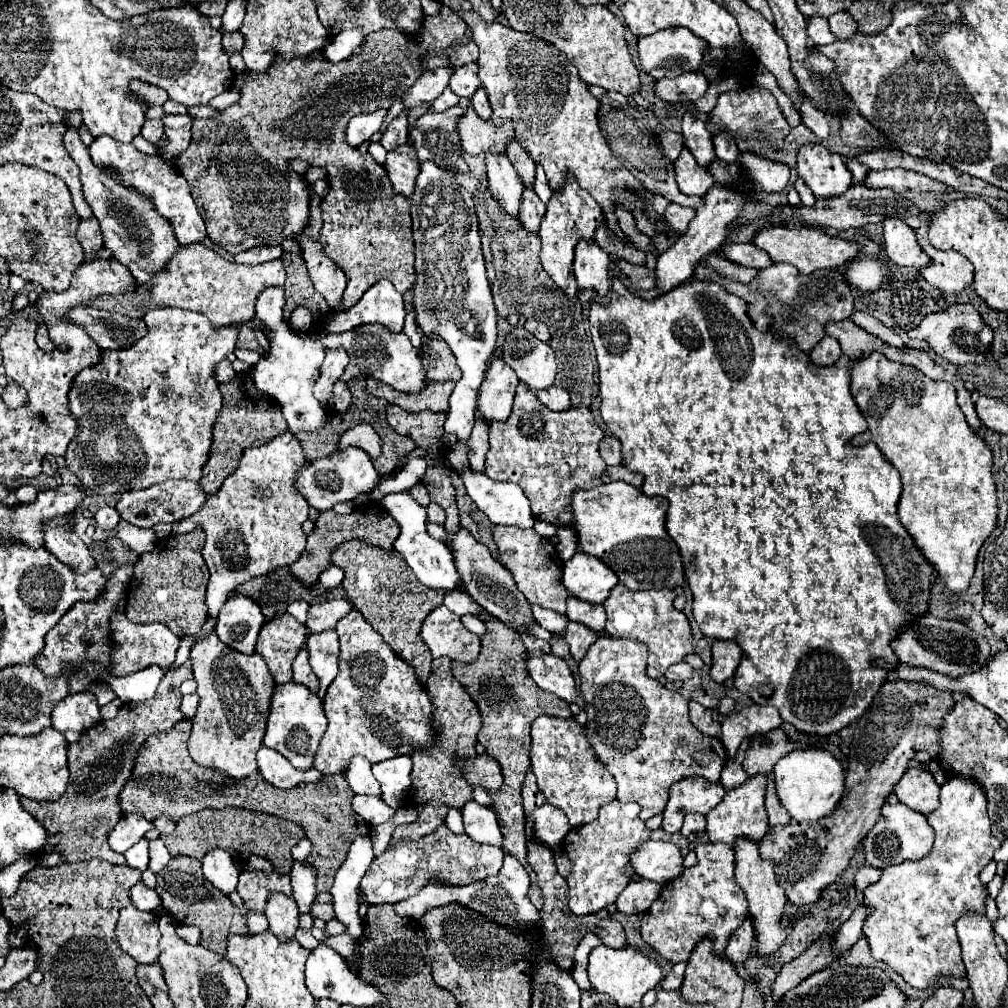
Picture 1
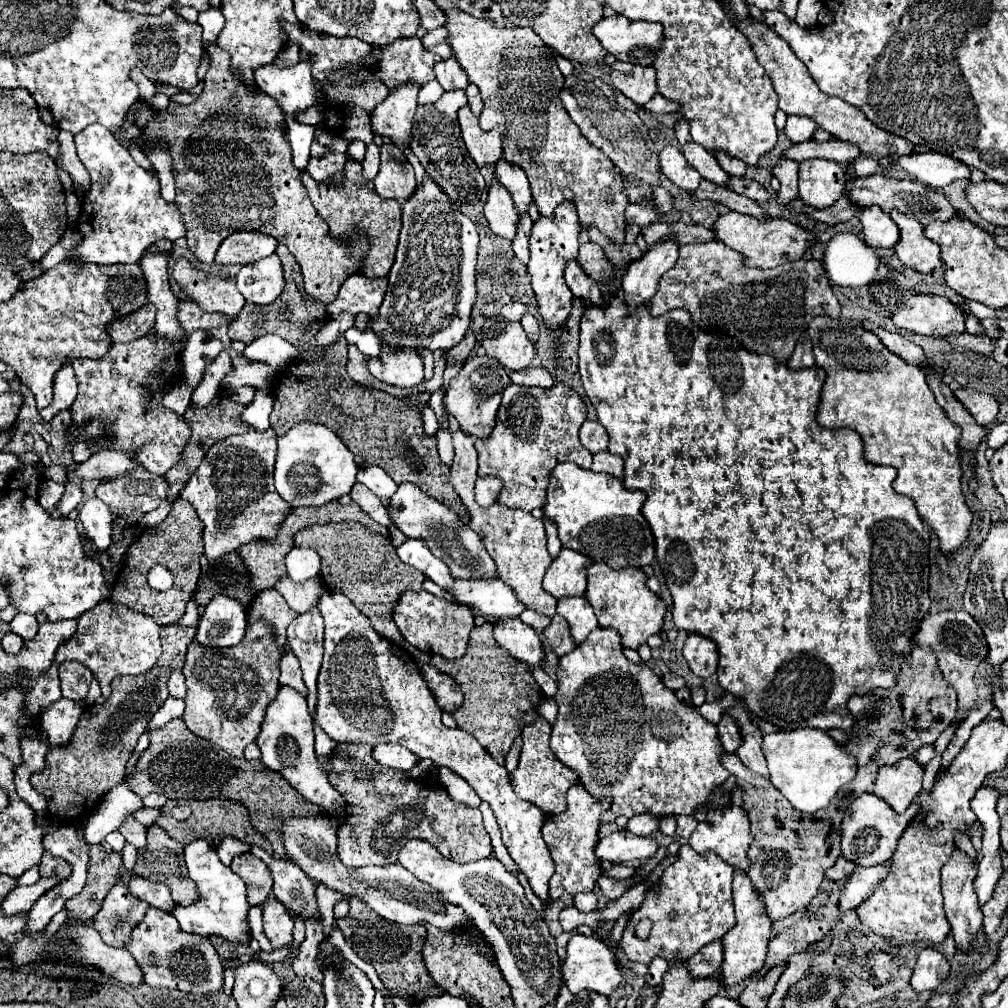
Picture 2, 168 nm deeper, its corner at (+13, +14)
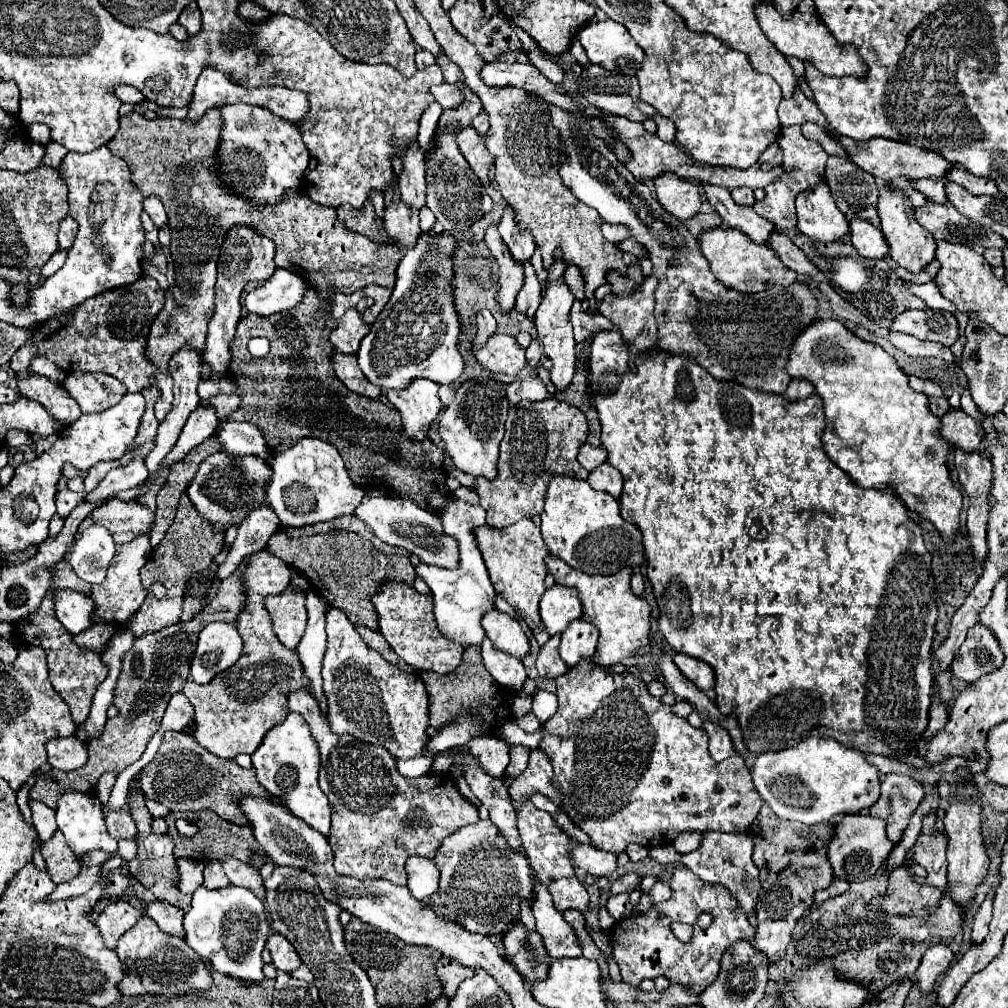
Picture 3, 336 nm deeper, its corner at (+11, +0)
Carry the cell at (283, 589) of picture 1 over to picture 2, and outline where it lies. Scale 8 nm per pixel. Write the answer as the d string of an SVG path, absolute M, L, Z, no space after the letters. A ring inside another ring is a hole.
M228 552L216 564L208 564L206 576L196 586L194 602L206 606L216 594L232 596L242 606L250 606L254 598L248 590L248 572L236 552Z

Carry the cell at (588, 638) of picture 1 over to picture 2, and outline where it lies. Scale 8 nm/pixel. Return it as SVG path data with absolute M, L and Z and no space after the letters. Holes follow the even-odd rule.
M552 616L552 622L546 626L544 630L544 636L548 640L548 646L554 654L568 654L576 648L576 644L572 642L570 638L570 630L568 630L568 624L562 616Z

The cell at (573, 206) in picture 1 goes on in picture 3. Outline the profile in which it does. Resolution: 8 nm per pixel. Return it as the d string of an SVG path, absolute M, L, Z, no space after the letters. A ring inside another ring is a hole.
M562 250L556 252L552 266L546 268L546 290L542 290L542 300L536 310L536 330L538 330L538 340L544 346L546 356L552 360L552 370L550 370L550 380L554 382L556 388L566 388L572 382L575 373L576 352L574 334L570 326L570 308L574 304L574 294L570 294L566 282L564 282L564 270L566 262L562 258Z

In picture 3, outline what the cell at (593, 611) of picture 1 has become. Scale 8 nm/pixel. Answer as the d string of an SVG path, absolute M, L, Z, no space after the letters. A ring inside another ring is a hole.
M576 618L570 626L562 632L560 656L572 668L582 658L592 658L598 644L598 628L584 618Z

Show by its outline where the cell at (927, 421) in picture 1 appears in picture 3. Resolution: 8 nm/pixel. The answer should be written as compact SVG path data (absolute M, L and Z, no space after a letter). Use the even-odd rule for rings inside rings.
M828 318L814 322L814 326L808 326L796 338L786 372L792 378L810 380L824 400L826 428L822 432L822 446L826 454L864 488L884 488L892 484L908 510L930 520L942 540L952 544L960 526L962 494L954 488L946 464L950 444L940 434L940 418L930 410L928 396L908 386L908 378L898 368L896 360L886 354L882 346L854 336L842 322Z

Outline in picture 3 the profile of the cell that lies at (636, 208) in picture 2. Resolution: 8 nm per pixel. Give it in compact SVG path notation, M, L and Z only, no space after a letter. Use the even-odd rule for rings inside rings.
M604 222L604 224L602 224L602 234L604 234L606 240L620 244L620 242L624 242L626 238L630 238L630 228L628 228L628 226L620 226L620 224L606 224L606 222Z

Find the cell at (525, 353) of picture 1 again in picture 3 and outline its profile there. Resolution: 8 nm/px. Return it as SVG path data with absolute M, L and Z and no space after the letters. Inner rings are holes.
M492 334L488 342L474 352L474 356L494 374L518 376L526 366L524 348L510 334Z

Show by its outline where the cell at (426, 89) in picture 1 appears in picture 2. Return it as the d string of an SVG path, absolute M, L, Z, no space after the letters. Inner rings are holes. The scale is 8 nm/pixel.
M408 82L396 88L382 104L372 112L372 130L378 136L390 138L400 150L410 148L412 120L416 114L418 86Z

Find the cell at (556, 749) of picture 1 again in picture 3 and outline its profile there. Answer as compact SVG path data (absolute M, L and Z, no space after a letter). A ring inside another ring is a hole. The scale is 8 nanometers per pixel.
M534 748L530 752L528 768L512 780L508 792L520 804L528 802L534 792L540 792L550 798L558 808L562 808L562 794L552 784L552 762L540 748Z

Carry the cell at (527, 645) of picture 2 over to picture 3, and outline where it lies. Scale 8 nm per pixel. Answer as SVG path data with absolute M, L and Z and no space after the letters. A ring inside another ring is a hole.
M492 610L482 620L482 626L496 650L506 652L518 660L524 660L524 656L530 654L530 642L526 638L526 634L522 632L516 618L510 618L510 616L502 614L500 610Z

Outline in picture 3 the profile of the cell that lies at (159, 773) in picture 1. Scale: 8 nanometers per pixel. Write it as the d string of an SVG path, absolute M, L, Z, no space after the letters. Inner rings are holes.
M166 732L164 734L164 740L162 740L162 746L158 748L156 752L156 758L142 768L142 774L140 774L140 786L142 786L142 792L146 798L156 798L156 802L168 806L170 810L212 810L212 812L218 812L224 820L228 822L234 822L234 824L250 824L246 814L242 812L240 808L240 800L248 796L252 798L268 798L270 802L276 802L280 804L280 798L276 796L270 796L268 790L264 790L256 778L256 770L254 768L242 768L238 766L234 760L224 760L224 758L218 758L214 754L210 754L206 748L198 746L198 742L194 742L194 738L186 732Z

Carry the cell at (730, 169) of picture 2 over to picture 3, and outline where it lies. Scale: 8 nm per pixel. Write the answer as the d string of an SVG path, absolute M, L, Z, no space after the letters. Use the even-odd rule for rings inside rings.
M734 188L732 190L732 198L736 204L742 204L742 206L752 206L754 204L754 192L750 188Z

